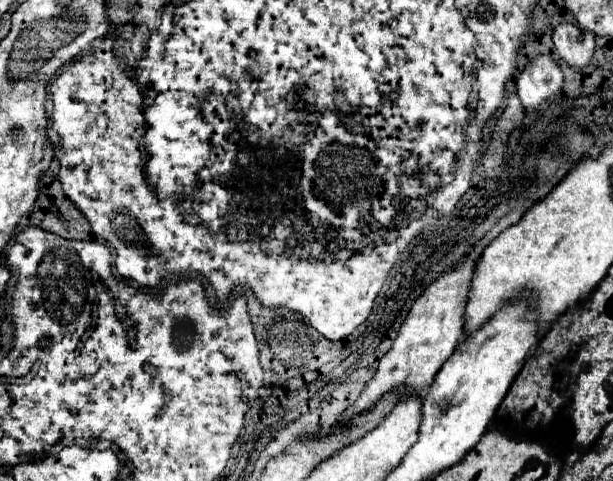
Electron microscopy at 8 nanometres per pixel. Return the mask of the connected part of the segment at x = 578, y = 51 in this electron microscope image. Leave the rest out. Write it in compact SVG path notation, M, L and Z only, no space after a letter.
M562 23L554 29L554 45L562 61L566 61L570 67L584 69L592 61L594 53L594 35L580 31L574 25Z

